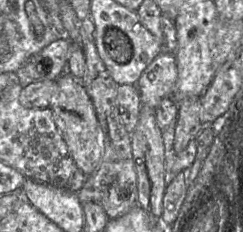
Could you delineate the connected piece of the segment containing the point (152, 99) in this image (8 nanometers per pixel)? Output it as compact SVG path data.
M163 50L142 72L136 84L141 104L156 109L162 99L173 97L177 81L174 53Z

